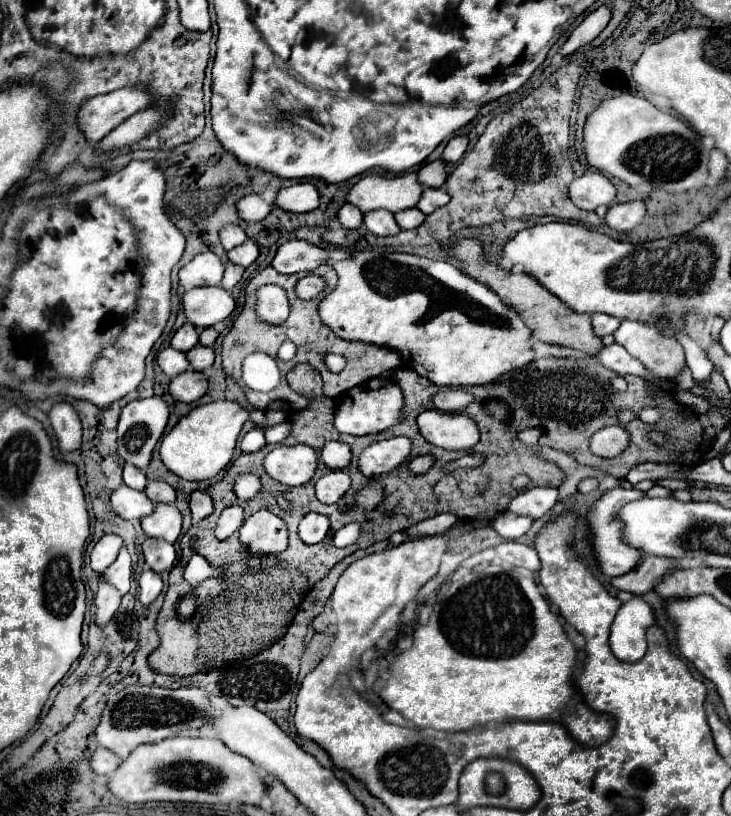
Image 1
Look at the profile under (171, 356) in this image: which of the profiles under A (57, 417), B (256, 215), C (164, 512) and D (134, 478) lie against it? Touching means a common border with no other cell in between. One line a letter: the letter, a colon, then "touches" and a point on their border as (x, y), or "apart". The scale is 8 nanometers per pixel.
A: apart
B: apart
C: apart
D: apart

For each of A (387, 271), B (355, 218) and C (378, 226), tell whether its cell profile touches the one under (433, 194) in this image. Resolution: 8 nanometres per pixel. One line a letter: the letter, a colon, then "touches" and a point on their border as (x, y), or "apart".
A: apart
B: apart
C: apart

